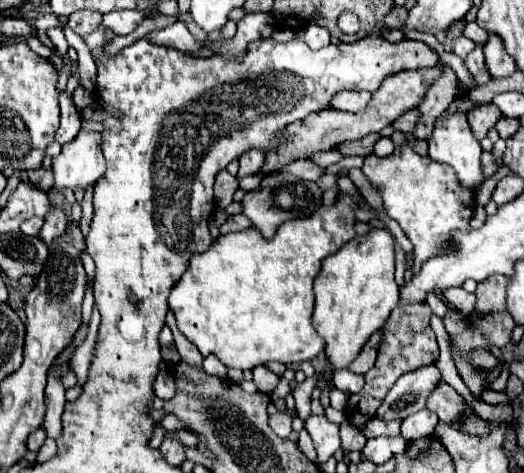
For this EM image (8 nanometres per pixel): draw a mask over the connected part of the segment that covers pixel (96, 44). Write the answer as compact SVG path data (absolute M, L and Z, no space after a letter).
M99 26L95 32L83 36L83 42L85 42L85 44L89 46L89 50L93 52L93 50L97 50L97 48L105 48L107 42L111 42L113 38L115 38L115 34L111 34L111 30Z

